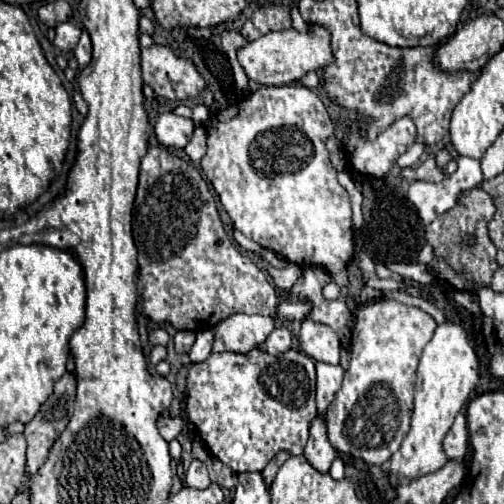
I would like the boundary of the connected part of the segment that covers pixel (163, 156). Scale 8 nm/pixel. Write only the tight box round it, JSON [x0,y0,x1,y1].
[133,148,277,332]

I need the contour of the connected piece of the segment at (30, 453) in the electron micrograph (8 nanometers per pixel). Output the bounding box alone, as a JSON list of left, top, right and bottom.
[25,374,75,474]

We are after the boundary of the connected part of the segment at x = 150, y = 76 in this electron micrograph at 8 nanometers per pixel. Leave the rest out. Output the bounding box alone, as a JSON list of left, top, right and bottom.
[141,46,205,100]

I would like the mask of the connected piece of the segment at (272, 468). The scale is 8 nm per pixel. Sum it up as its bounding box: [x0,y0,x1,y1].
[263,452,287,486]

